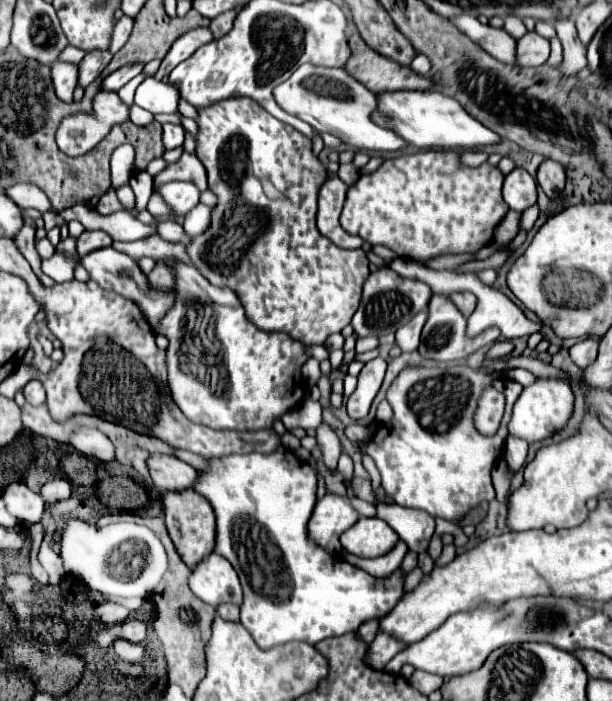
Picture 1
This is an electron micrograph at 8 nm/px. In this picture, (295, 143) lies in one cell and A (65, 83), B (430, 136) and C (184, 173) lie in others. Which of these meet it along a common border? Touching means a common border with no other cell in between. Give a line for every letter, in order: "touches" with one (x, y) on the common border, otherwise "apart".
A: apart
B: apart
C: touches (204, 169)

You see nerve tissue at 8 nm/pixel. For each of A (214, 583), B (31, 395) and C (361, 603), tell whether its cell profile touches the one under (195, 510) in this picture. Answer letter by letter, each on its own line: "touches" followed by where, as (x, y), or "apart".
A: touches (202, 559)
B: apart
C: touches (213, 512)

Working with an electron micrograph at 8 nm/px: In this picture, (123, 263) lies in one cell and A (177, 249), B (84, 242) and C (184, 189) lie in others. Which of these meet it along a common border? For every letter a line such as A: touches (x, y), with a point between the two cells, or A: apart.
A: touches (125, 253)
B: touches (97, 248)
C: apart

